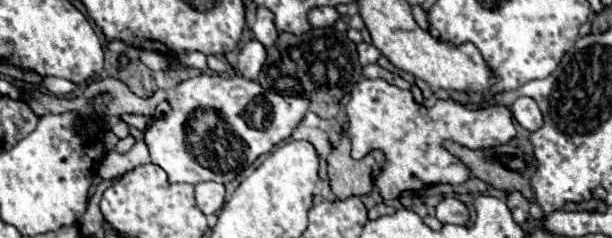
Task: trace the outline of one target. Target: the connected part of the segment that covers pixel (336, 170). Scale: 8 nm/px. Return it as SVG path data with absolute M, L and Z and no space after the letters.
M343 125L339 145L327 155L329 183L337 199L367 195L373 189L373 173L377 173L385 161L381 151L371 151L363 159L353 159L349 151L349 135L347 127Z

